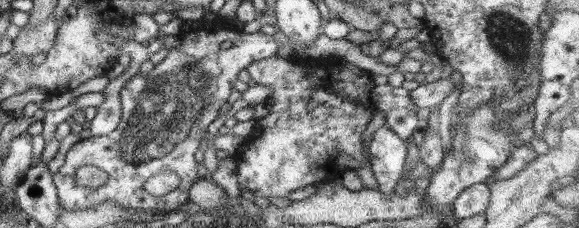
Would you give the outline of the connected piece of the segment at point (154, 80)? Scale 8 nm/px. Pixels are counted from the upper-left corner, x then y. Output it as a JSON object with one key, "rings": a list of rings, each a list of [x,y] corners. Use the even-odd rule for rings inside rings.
{"rings":[[[219,17],[215,21],[182,20],[180,45],[172,47],[167,56],[148,73],[138,73],[128,80],[120,91],[121,107],[123,108],[120,124],[108,136],[92,137],[91,140],[80,140],[74,144],[66,162],[53,174],[53,182],[57,189],[59,206],[68,212],[82,211],[106,201],[114,201],[128,211],[176,211],[188,204],[190,188],[203,175],[200,165],[196,162],[196,152],[200,141],[205,138],[204,132],[218,118],[218,110],[226,104],[232,93],[233,84],[240,70],[247,68],[252,62],[278,56],[279,42],[269,30],[246,33],[243,29],[232,29],[222,24]],[[82,166],[96,166],[108,174],[109,181],[98,188],[88,188],[76,184],[76,171]],[[165,172],[176,173],[180,177],[180,186],[166,196],[152,196],[144,190],[144,183],[152,176]]]}

